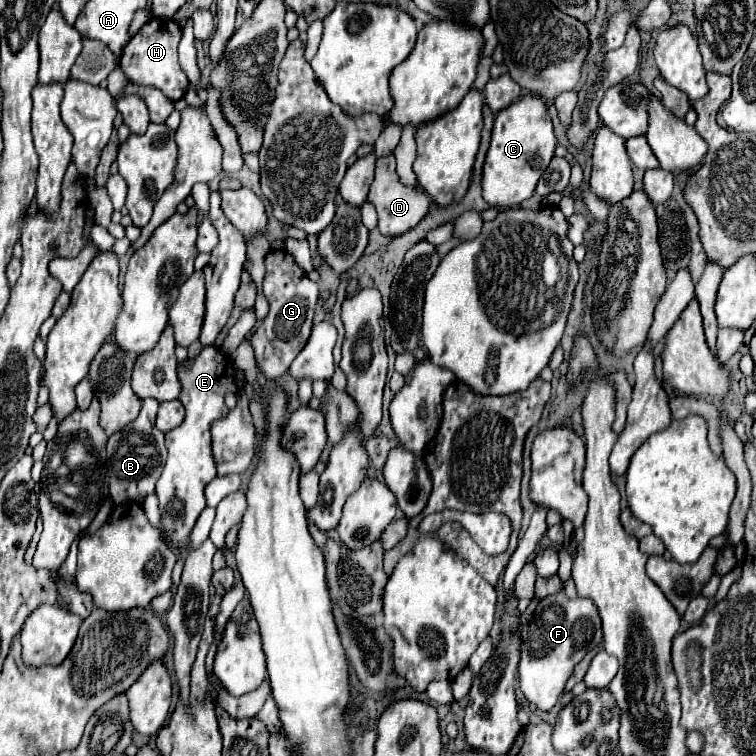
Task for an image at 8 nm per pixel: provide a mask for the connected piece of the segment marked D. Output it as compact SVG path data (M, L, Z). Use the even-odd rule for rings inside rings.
M387 155L387 157L379 157L375 163L375 179L371 183L367 201L377 209L379 215L379 231L387 237L397 237L403 235L405 231L409 231L411 227L415 227L427 213L431 201L427 199L425 193L421 193L419 189L411 189L405 187L397 173L395 173L395 157Z

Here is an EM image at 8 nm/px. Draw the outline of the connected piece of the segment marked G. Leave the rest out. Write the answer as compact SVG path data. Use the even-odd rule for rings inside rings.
M275 249L269 251L269 255L265 257L263 295L269 301L269 313L253 333L251 343L261 373L267 379L279 379L283 373L289 371L293 359L309 341L313 313L319 299L319 287L305 275L305 271L297 265L291 253L287 253L285 249Z

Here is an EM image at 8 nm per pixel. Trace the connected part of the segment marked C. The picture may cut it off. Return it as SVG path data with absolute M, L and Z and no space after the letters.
M525 95L509 105L509 109L503 109L495 115L491 145L481 175L483 199L491 207L519 207L535 193L537 181L553 159L553 151L557 145L553 123L547 115L549 113L543 99L535 95Z

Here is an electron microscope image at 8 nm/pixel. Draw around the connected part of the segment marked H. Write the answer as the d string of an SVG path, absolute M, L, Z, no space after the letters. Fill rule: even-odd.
M151 19L139 29L139 33L133 35L133 39L125 45L119 67L127 75L131 83L143 85L143 87L155 87L171 101L179 101L185 91L189 89L189 79L183 73L179 59L177 59L177 47L181 41L181 27L173 19Z

